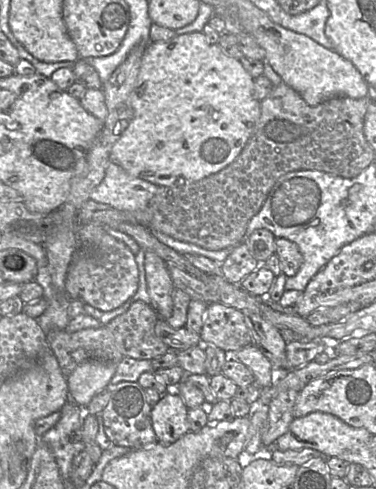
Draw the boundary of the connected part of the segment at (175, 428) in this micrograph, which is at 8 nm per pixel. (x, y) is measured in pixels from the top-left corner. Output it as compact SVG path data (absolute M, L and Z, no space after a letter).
M174 389L161 396L151 411L153 430L160 443L170 445L190 431L188 409Z

